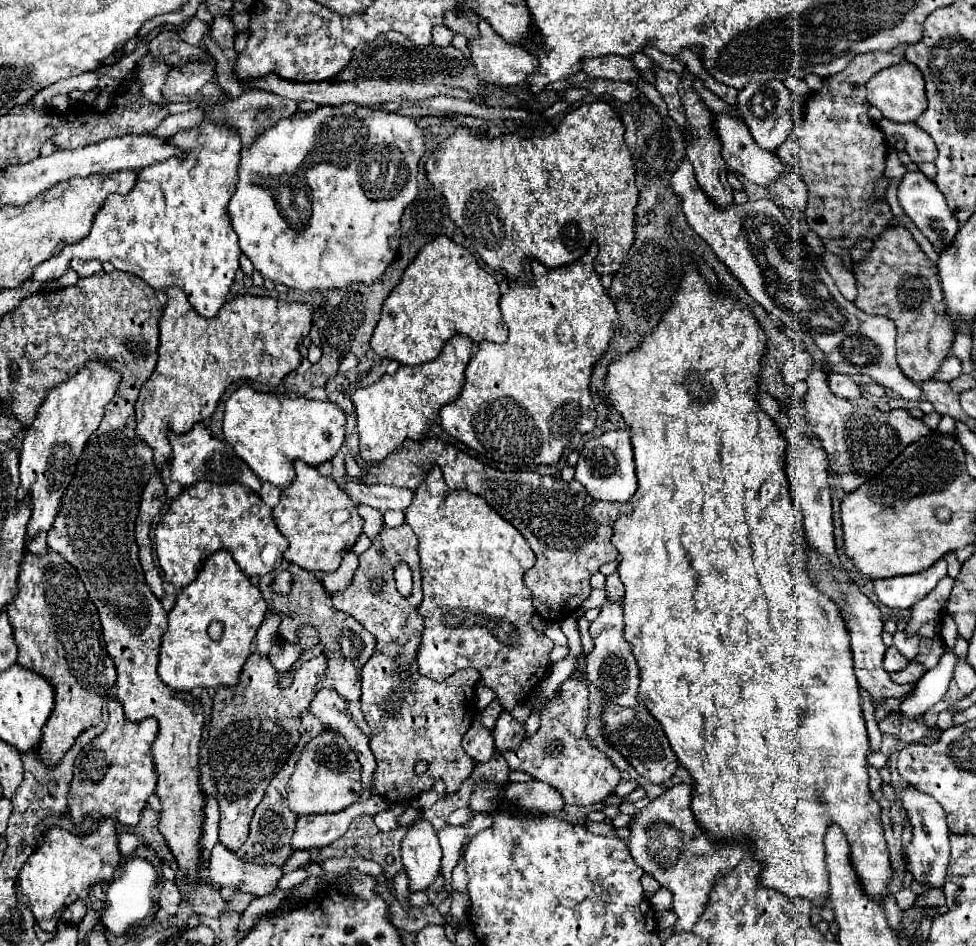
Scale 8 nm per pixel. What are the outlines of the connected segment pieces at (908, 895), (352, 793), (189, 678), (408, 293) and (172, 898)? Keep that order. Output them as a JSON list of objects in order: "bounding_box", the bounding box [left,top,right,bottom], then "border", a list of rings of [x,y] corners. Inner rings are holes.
[{"bounding_box":[895,889,917,911],"border":[[[901,889],[897,895],[895,895],[895,901],[897,901],[897,905],[905,911],[905,909],[909,909],[913,903],[915,903],[915,899],[917,899],[917,895],[911,891],[911,889]]]},{"bounding_box":[287,733,361,815],"border":[[[323,733],[303,749],[297,761],[297,769],[287,787],[289,807],[297,815],[343,811],[361,797],[359,775],[361,775],[361,763],[357,761],[357,755],[347,745],[343,735]]]},{"bounding_box":[159,551,267,691],"border":[[[215,551],[205,559],[197,579],[177,595],[173,609],[169,611],[169,627],[167,633],[163,635],[159,655],[159,677],[173,691],[191,691],[193,687],[219,687],[239,683],[239,673],[247,657],[251,655],[253,639],[259,625],[265,619],[265,613],[267,603],[261,597],[261,591],[255,585],[251,585],[249,577],[237,567],[231,553]],[[211,621],[219,621],[223,625],[223,637],[219,641],[213,641],[207,635],[207,627],[211,625]]]},{"bounding_box":[371,237,507,367],"border":[[[439,237],[419,251],[395,293],[383,303],[381,319],[371,337],[371,349],[379,357],[413,367],[433,361],[455,335],[469,335],[473,343],[505,343],[507,327],[499,313],[499,287],[493,275],[481,269],[465,247]]]},{"bounding_box":[159,881,182,915],"border":[[[167,881],[161,889],[161,895],[159,895],[159,907],[165,909],[167,915],[175,915],[179,901],[182,901],[182,896],[177,885],[173,881]]]}]

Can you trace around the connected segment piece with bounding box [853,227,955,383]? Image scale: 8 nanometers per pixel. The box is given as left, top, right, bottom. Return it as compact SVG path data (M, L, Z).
M889 227L863 261L853 261L859 295L855 305L869 315L885 315L897 327L897 365L905 377L923 383L949 355L955 327L947 315L933 261L921 251L907 227Z

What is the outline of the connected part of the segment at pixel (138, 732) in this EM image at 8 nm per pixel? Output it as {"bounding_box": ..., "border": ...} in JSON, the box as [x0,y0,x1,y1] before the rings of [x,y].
{"bounding_box":[67,701,157,825],"border":[[[109,701],[107,711],[107,729],[75,759],[75,777],[67,797],[69,815],[75,825],[81,825],[87,815],[93,819],[117,819],[123,825],[137,825],[147,797],[155,793],[157,771],[153,767],[151,743],[157,733],[157,721],[153,717],[141,723],[129,721],[119,701]]]}

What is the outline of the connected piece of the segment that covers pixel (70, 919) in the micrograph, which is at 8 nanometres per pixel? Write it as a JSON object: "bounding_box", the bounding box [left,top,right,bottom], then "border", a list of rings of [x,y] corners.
{"bounding_box":[61,899,87,925],"border":[[[77,899],[75,903],[71,903],[71,907],[67,907],[67,911],[63,911],[61,921],[67,923],[67,925],[79,925],[81,919],[85,917],[85,909],[87,909],[85,903]]]}

